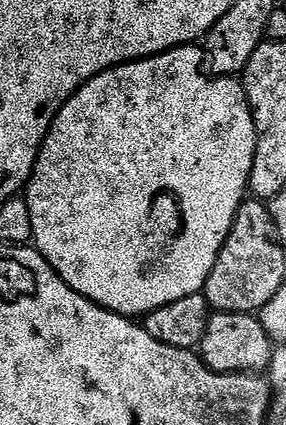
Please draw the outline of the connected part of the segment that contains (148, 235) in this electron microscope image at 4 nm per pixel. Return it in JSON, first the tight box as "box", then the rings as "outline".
{"box":[24,44,257,319],"outline":[[[196,44],[181,45],[177,49],[169,49],[166,53],[156,53],[154,57],[145,57],[141,61],[128,61],[126,65],[114,65],[112,69],[103,71],[99,75],[92,77],[82,89],[78,89],[73,96],[67,99],[67,103],[62,105],[61,110],[53,117],[53,122],[49,128],[48,135],[45,136],[44,143],[41,144],[41,150],[37,156],[37,162],[33,168],[33,175],[27,182],[27,192],[24,194],[26,203],[31,207],[31,227],[33,228],[32,244],[37,252],[43,255],[43,259],[52,269],[79,295],[83,295],[88,301],[93,301],[100,307],[112,313],[118,313],[121,317],[130,319],[144,318],[146,313],[155,311],[159,307],[167,307],[167,303],[175,303],[175,299],[187,299],[187,295],[195,295],[202,292],[211,275],[211,267],[215,267],[215,259],[235,223],[235,215],[239,211],[241,202],[246,200],[247,190],[249,188],[249,176],[251,167],[255,159],[255,147],[257,146],[257,128],[253,122],[253,112],[249,110],[249,101],[245,97],[244,84],[233,75],[210,75],[204,73],[201,68],[207,65],[207,54],[204,48]]]}

